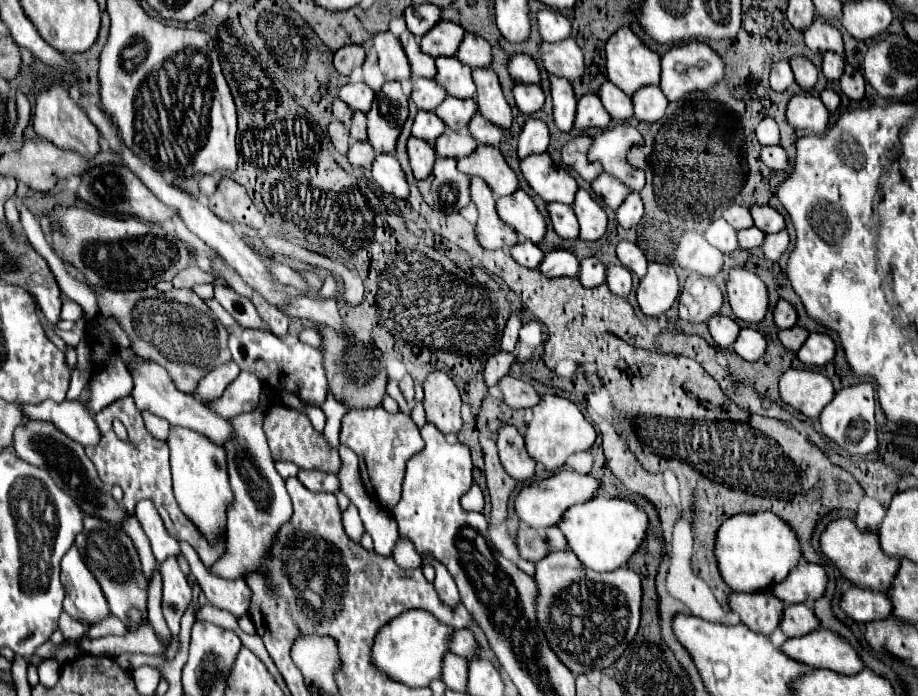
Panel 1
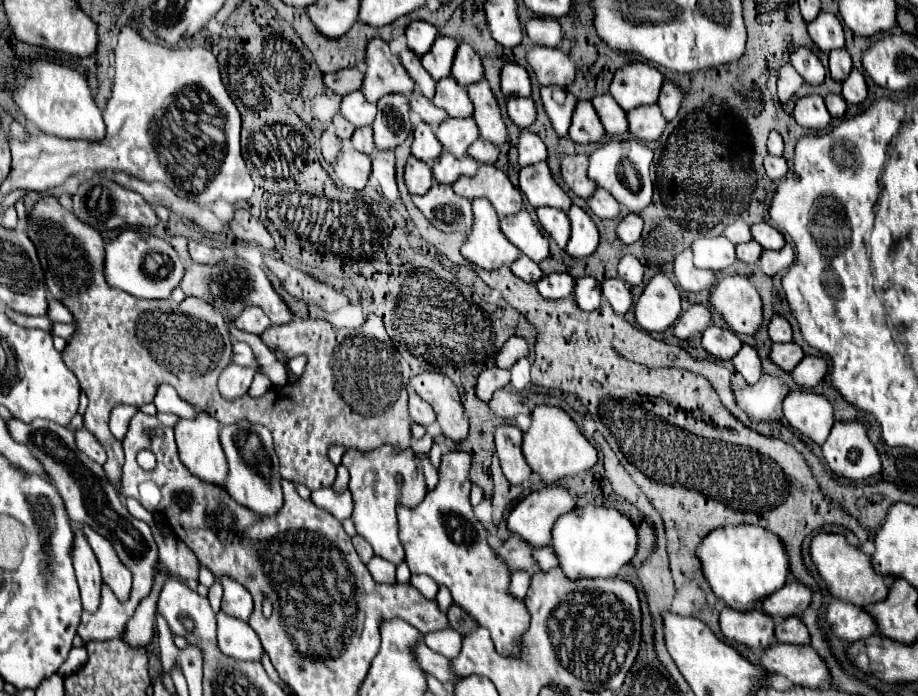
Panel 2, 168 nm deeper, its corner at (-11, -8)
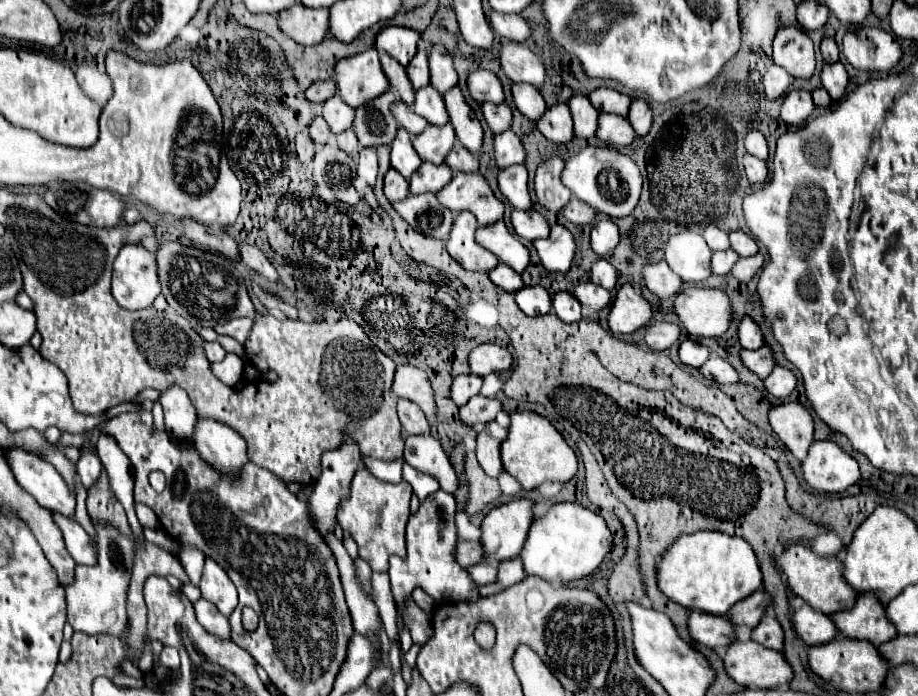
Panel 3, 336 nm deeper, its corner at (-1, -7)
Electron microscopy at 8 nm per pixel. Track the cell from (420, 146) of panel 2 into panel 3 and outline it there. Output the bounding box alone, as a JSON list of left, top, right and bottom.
[390,129,422,179]

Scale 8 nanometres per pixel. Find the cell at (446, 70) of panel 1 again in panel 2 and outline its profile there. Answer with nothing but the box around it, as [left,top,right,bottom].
[434,76,474,118]

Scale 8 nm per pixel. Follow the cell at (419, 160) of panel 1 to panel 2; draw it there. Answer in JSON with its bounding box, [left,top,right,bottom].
[404,156,434,194]

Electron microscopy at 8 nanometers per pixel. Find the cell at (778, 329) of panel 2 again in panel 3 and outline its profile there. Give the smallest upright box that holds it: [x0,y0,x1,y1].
[738,317,764,349]

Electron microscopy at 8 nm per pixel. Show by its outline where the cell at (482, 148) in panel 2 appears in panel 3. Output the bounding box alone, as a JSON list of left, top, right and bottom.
[444,141,478,173]

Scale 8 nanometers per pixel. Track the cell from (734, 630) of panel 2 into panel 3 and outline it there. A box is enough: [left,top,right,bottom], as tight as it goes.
[688,611,734,657]

